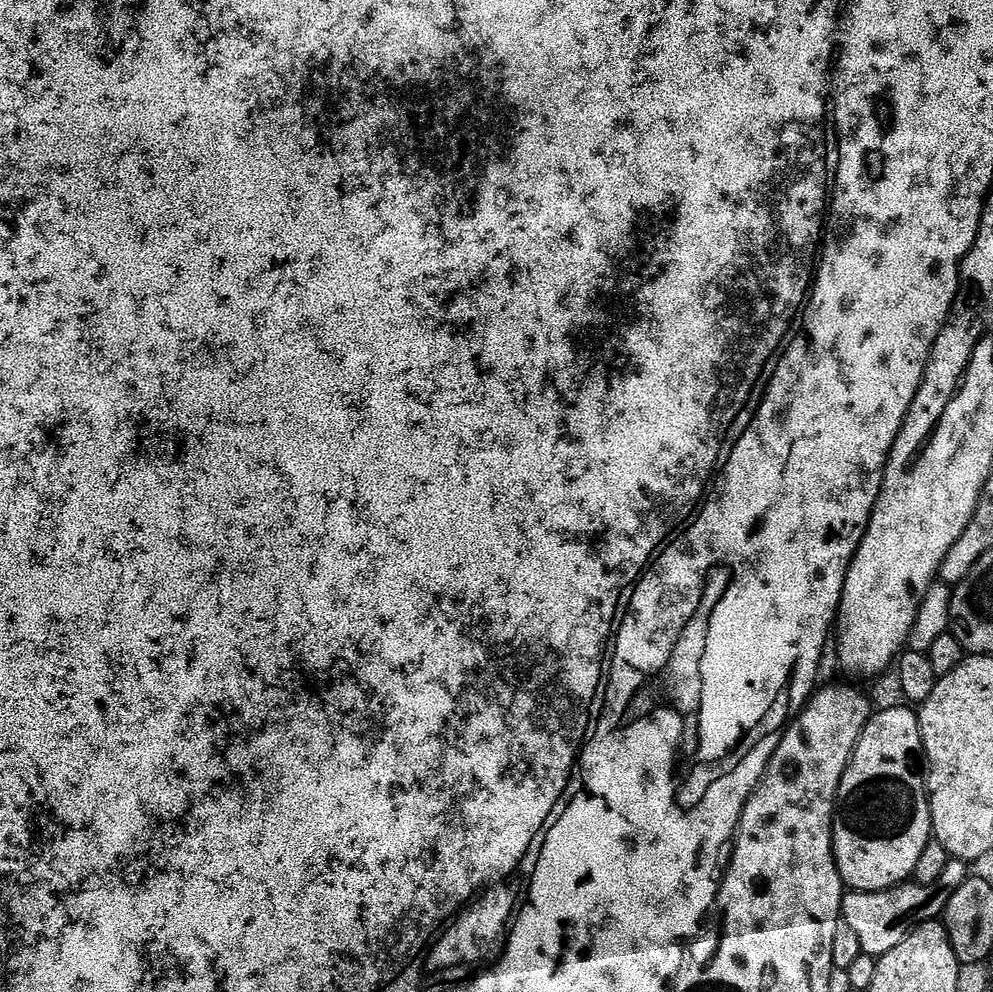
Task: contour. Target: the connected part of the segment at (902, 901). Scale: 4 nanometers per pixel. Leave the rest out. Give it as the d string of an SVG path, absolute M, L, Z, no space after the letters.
M915 882L897 884L895 888L881 892L852 890L844 897L842 920L850 926L850 930L854 930L858 942L862 942L864 955L879 958L894 950L894 946L905 940L915 928L941 915L941 901L932 900L932 894L929 889Z

